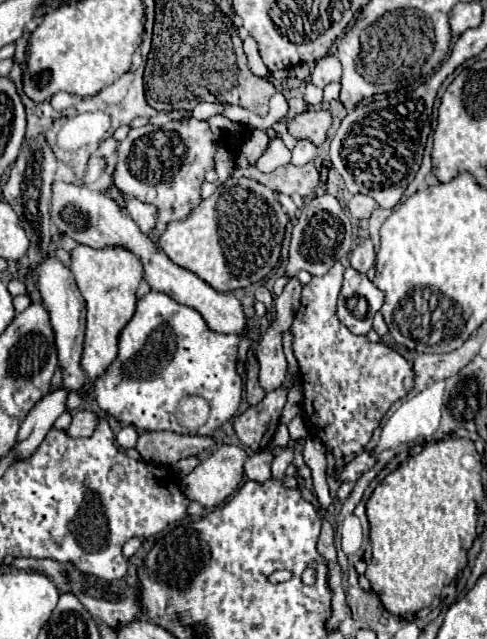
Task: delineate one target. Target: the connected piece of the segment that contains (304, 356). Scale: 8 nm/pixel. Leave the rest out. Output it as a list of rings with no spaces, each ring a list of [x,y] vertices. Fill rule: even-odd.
[[[336,262],[324,276],[314,276],[310,284],[302,290],[302,306],[294,316],[290,326],[292,332],[292,350],[298,360],[300,378],[302,378],[302,412],[308,420],[308,430],[316,436],[326,450],[336,452],[342,456],[360,454],[364,446],[370,442],[374,428],[380,424],[382,416],[388,408],[404,398],[414,388],[414,370],[406,358],[402,358],[396,350],[388,348],[382,342],[370,342],[366,336],[352,334],[338,318],[336,318],[336,298],[340,294],[344,266]]]

